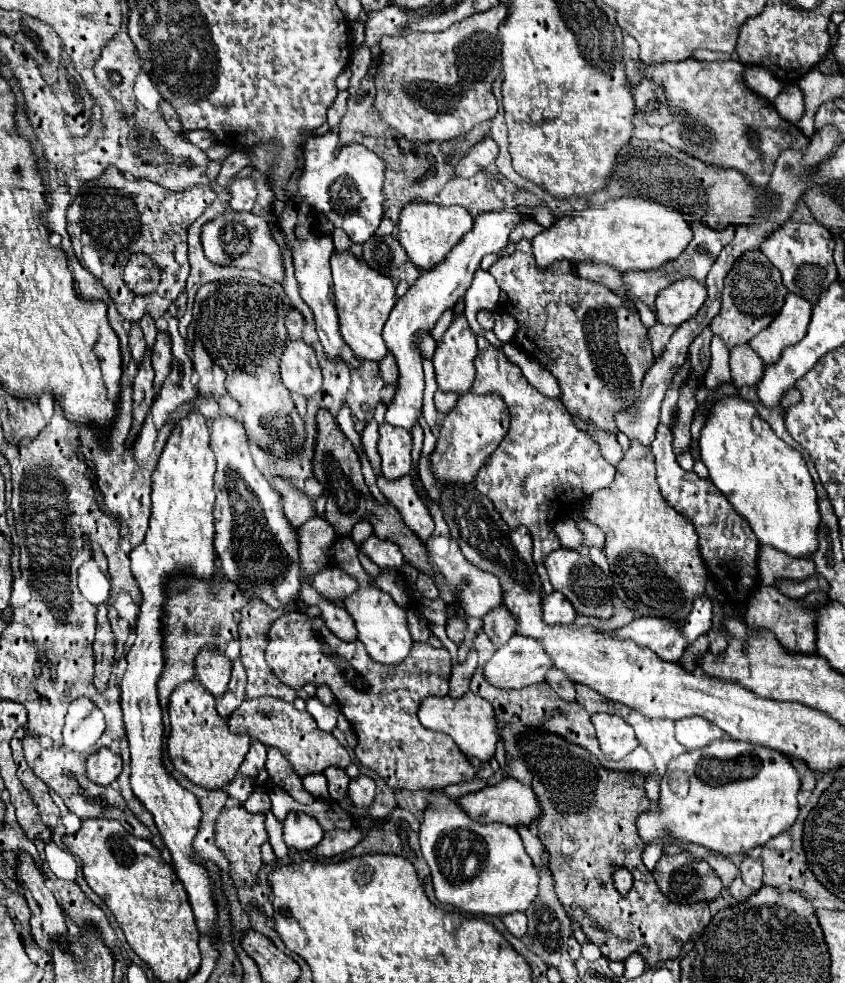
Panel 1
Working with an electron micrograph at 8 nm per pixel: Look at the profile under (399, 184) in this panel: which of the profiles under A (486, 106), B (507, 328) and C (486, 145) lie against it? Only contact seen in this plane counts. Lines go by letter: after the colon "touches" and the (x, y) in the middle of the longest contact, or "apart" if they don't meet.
A: touches (414, 139)
B: apart
C: touches (466, 153)

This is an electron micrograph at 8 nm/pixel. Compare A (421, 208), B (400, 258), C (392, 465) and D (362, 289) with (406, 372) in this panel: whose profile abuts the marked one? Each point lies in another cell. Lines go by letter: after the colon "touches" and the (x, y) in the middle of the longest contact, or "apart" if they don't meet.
A: touches (452, 249)
B: touches (417, 278)
C: touches (397, 426)
D: touches (384, 325)

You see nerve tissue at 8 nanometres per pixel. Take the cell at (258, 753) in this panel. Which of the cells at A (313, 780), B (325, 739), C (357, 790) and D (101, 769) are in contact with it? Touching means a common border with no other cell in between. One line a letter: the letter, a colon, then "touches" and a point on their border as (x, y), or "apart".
A: apart
B: touches (260, 741)
C: apart
D: apart

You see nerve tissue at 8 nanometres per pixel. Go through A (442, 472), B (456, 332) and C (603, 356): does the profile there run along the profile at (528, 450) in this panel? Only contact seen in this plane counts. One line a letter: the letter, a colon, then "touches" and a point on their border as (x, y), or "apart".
A: touches (507, 428)
B: touches (473, 363)
C: touches (565, 407)

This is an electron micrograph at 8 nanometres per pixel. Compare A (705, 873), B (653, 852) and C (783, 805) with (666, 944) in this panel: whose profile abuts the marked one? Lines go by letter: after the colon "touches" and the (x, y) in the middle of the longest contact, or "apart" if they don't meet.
A: touches (669, 898)
B: touches (643, 862)
C: touches (637, 826)

